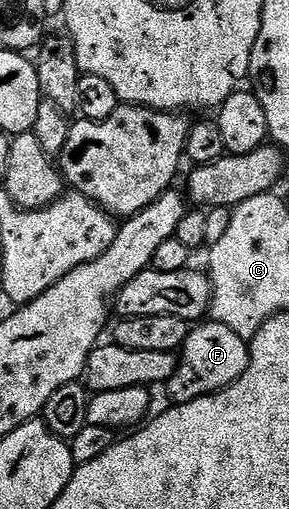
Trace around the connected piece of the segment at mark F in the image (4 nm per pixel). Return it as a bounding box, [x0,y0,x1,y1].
[167,321,249,404]

